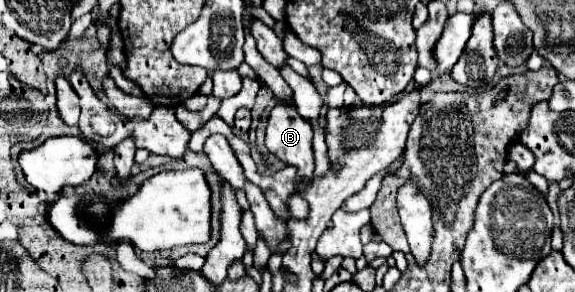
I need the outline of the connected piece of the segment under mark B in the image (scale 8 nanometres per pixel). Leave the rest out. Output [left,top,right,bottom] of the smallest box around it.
[265,102,315,190]

